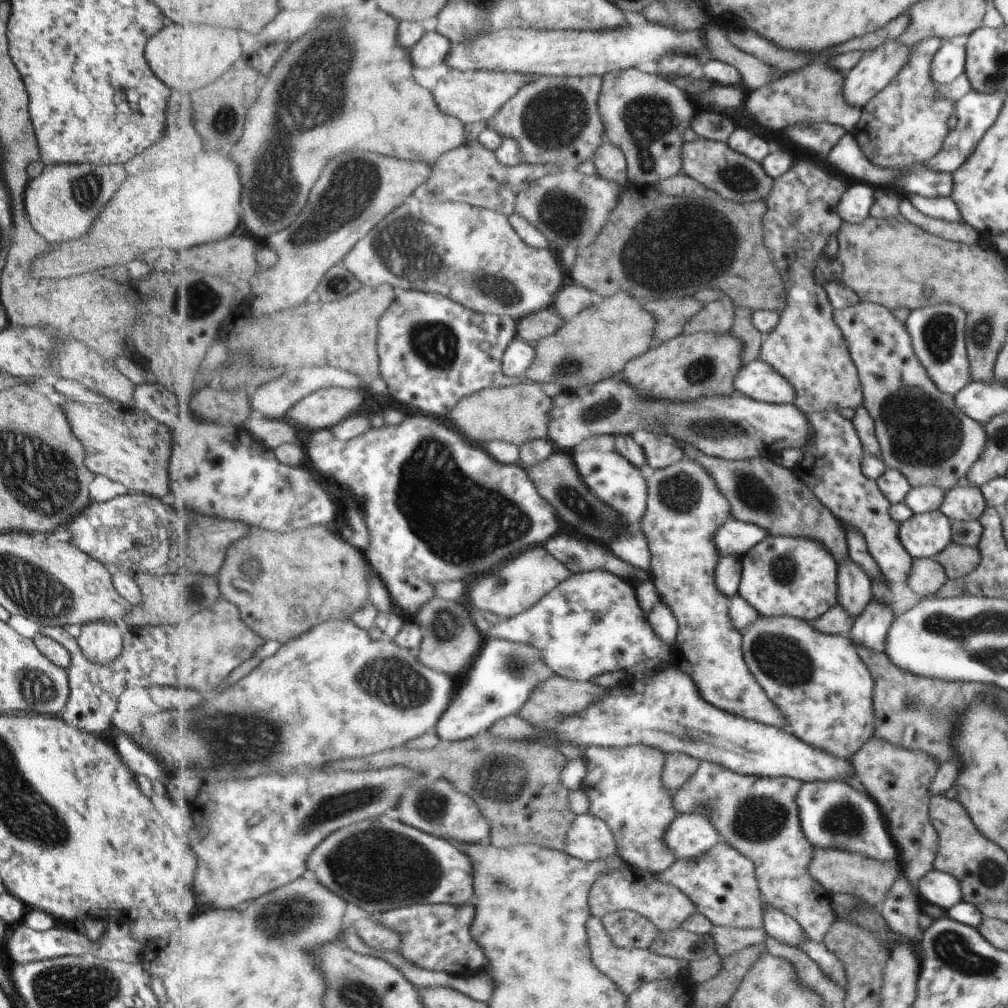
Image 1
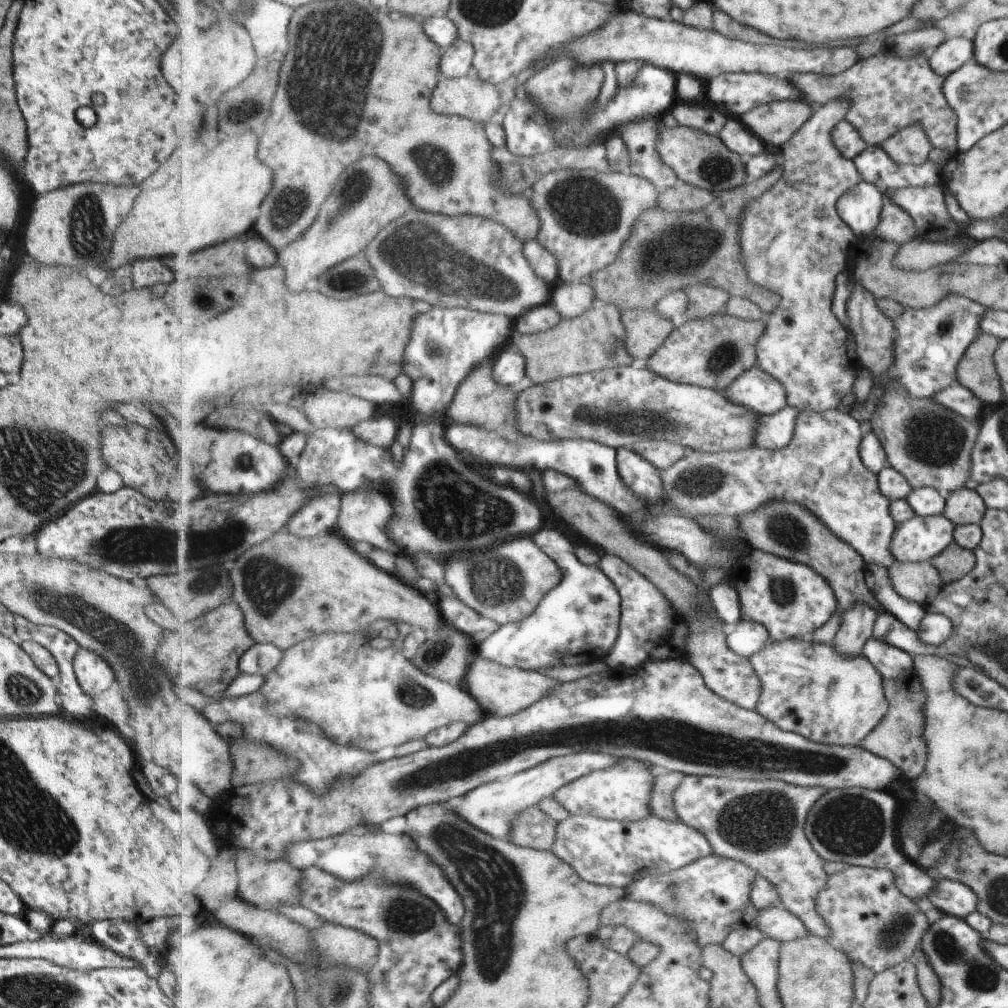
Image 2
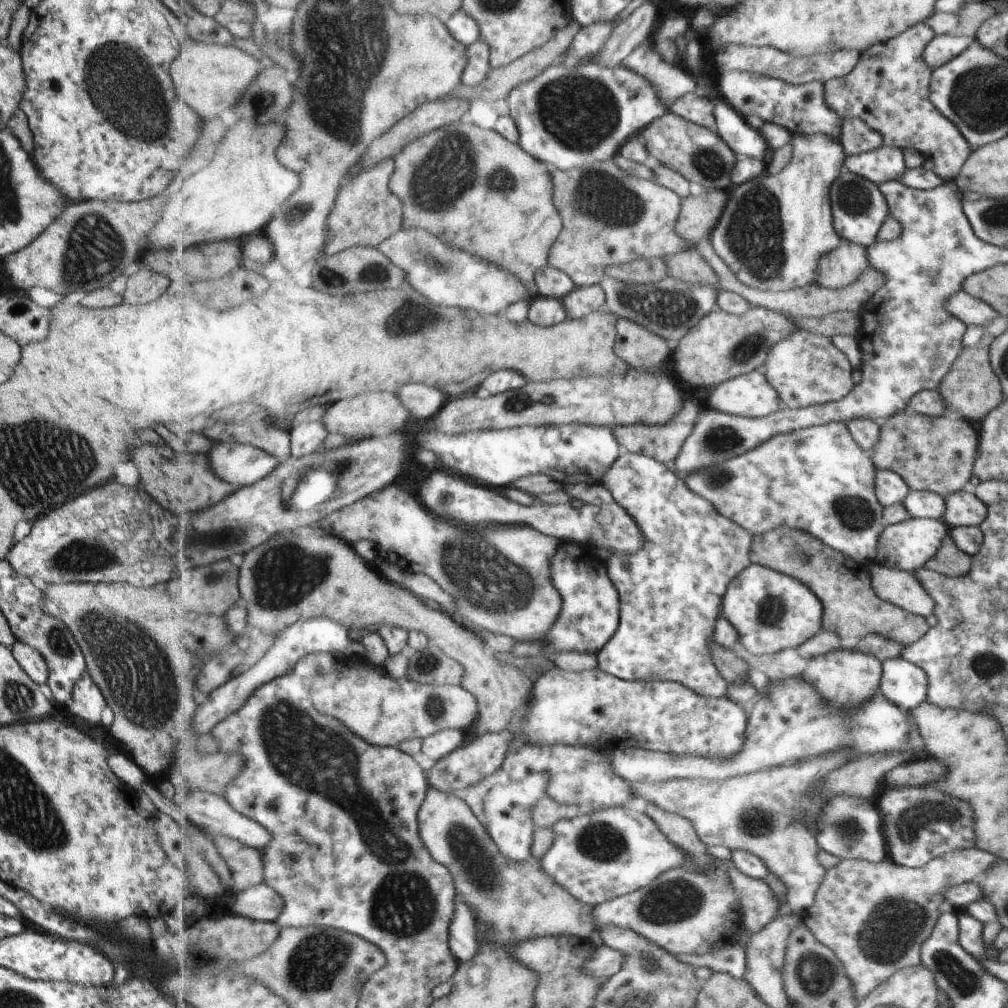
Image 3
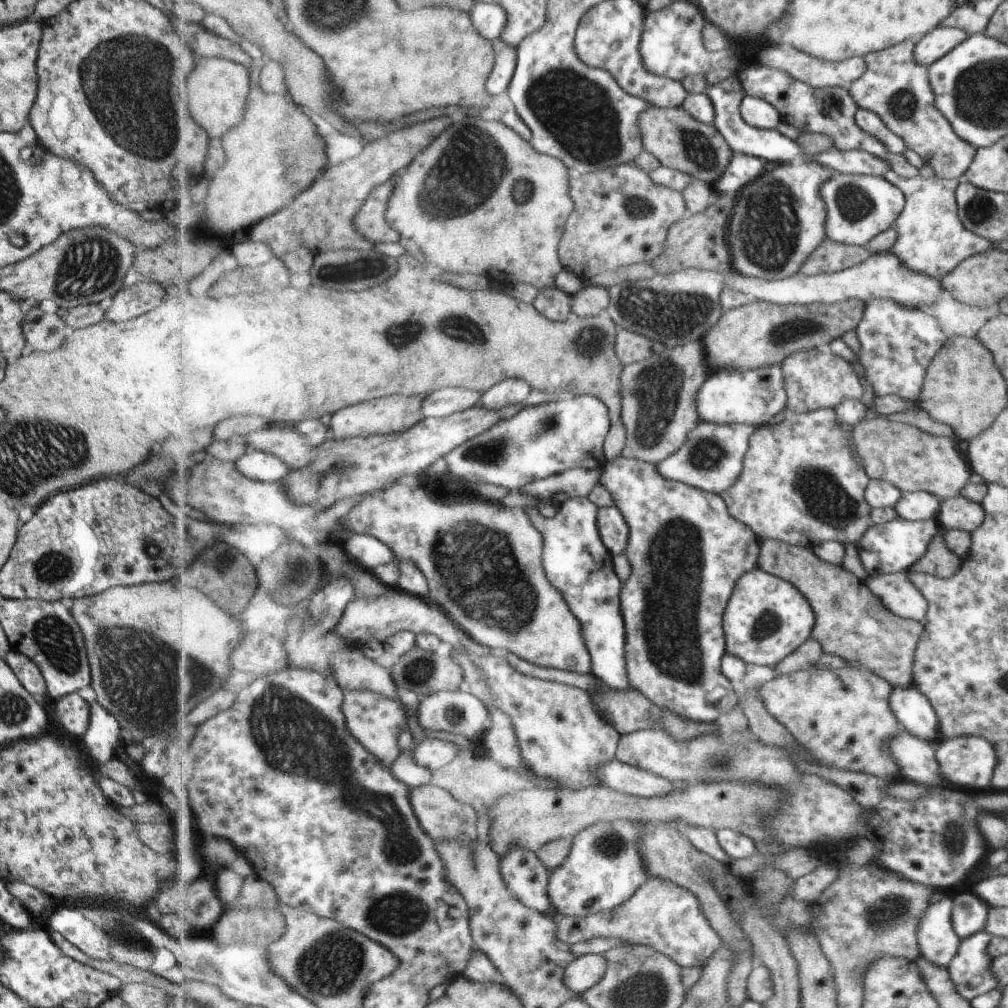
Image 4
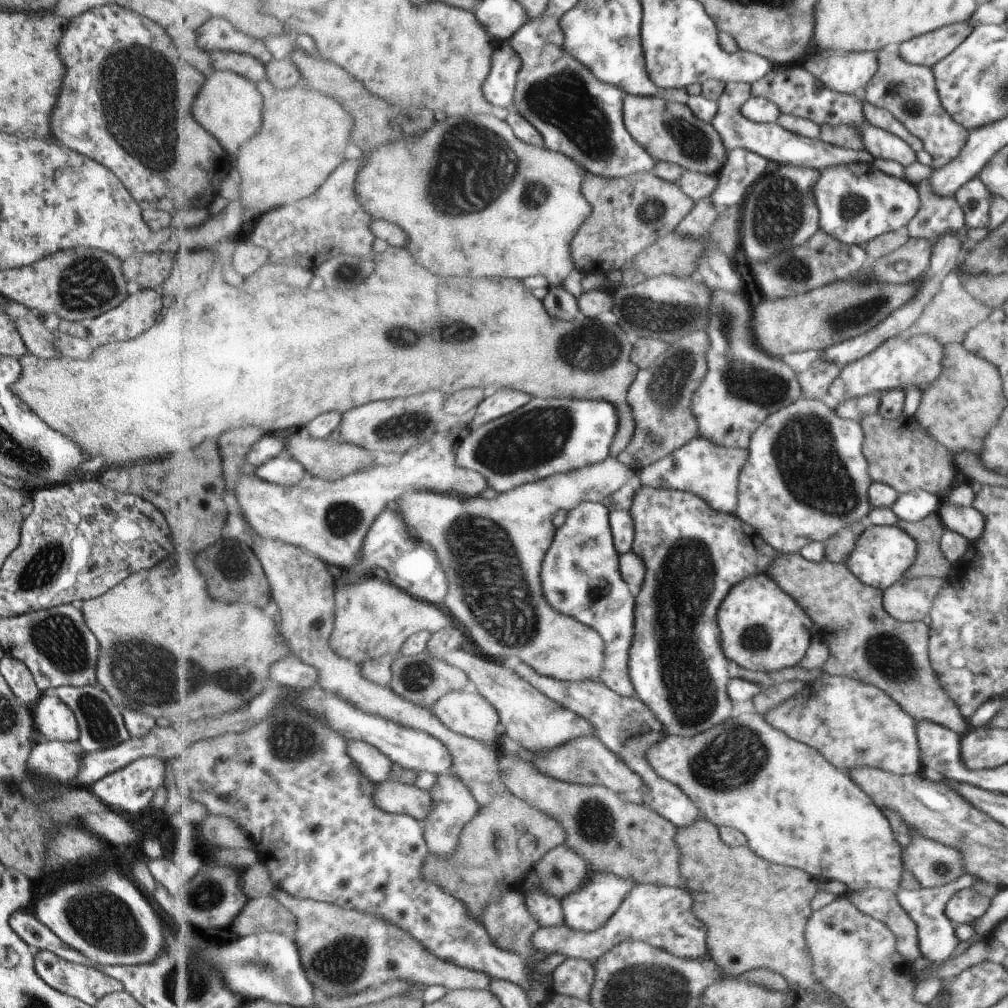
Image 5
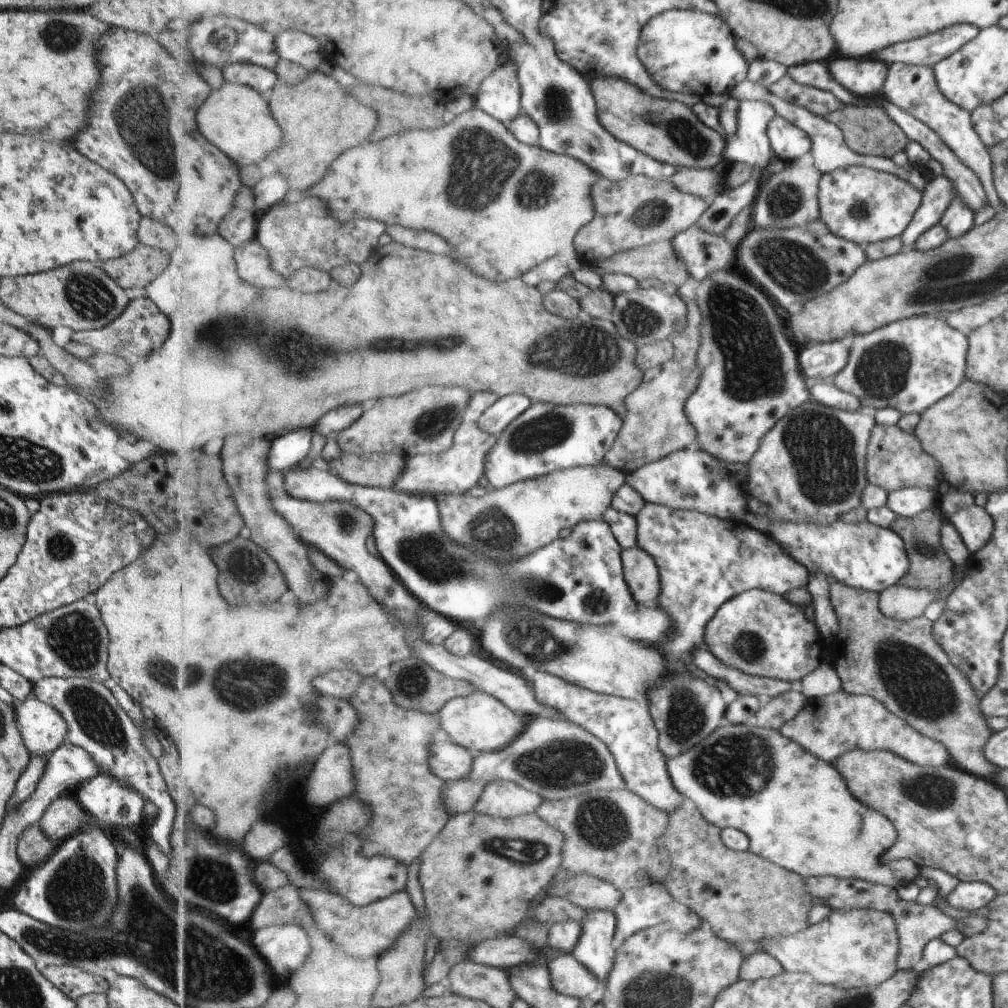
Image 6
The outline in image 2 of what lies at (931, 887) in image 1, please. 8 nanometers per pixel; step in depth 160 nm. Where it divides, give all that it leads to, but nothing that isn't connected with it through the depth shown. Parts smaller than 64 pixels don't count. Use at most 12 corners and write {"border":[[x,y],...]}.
{"border":[[937,878],[928,905],[961,920],[977,910],[966,884]]}

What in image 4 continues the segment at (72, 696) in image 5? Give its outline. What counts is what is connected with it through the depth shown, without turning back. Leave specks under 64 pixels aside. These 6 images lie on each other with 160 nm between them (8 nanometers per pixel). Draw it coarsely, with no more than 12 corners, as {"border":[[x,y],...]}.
{"border":[[95,701],[80,738],[91,762],[104,763],[124,743],[117,720]]}

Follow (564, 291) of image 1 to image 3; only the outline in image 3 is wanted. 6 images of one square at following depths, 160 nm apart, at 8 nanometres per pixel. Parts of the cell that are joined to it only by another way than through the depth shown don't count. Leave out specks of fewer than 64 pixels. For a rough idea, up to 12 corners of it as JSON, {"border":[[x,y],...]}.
{"border":[[600,285],[576,287],[563,299],[570,319],[605,309]]}

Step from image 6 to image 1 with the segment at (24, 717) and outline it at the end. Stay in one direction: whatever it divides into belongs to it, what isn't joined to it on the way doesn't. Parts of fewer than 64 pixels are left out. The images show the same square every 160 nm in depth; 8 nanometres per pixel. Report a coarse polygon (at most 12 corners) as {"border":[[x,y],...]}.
{"border":[[111,619],[81,625],[79,652],[93,664],[119,656],[126,637]]}

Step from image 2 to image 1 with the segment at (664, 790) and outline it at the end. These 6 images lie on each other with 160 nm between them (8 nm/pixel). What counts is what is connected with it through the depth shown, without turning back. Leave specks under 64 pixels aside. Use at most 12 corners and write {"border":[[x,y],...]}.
{"border":[[666,754],[665,788],[675,798],[702,762],[689,754]]}

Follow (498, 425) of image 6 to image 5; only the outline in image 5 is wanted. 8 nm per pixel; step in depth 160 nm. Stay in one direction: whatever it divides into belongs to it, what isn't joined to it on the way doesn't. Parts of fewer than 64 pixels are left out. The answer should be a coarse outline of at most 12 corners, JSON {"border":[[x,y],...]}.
{"border":[[503,388],[481,403],[471,422],[479,428],[531,401],[525,391]]}

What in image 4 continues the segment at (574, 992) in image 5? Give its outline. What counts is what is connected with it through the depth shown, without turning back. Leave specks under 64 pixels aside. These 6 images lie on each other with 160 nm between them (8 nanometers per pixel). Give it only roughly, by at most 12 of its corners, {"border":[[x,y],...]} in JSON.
{"border":[[606,954],[576,958],[564,984],[577,996],[608,973]]}

